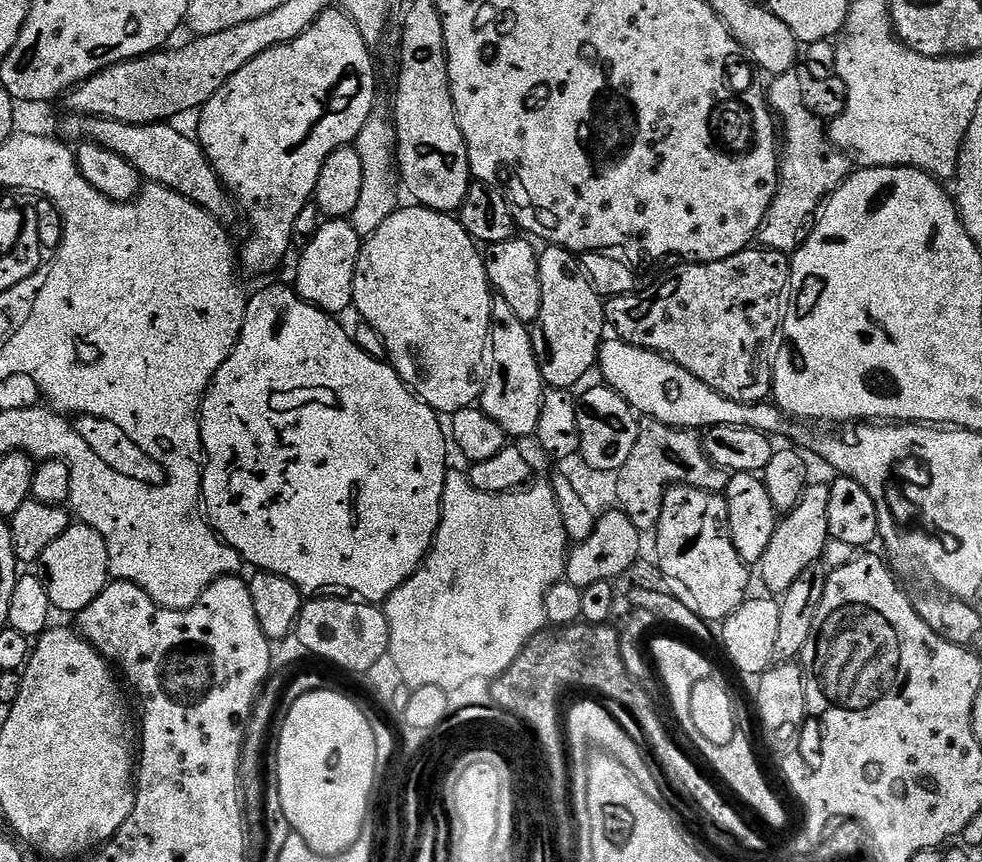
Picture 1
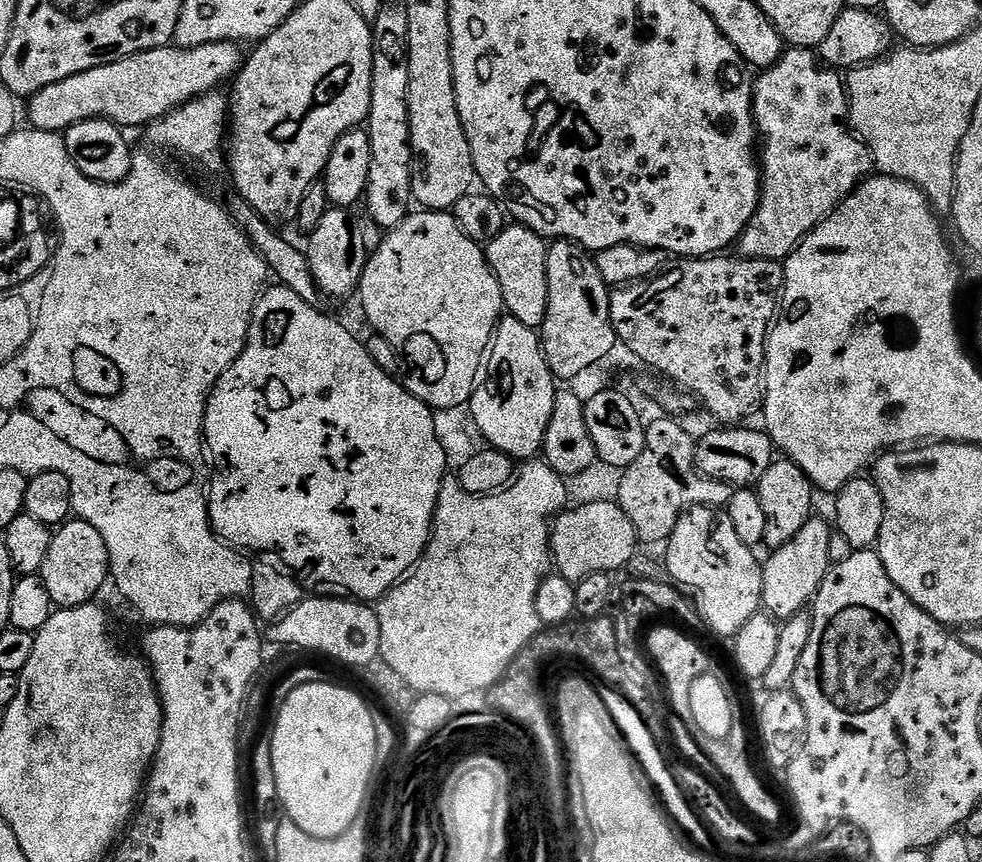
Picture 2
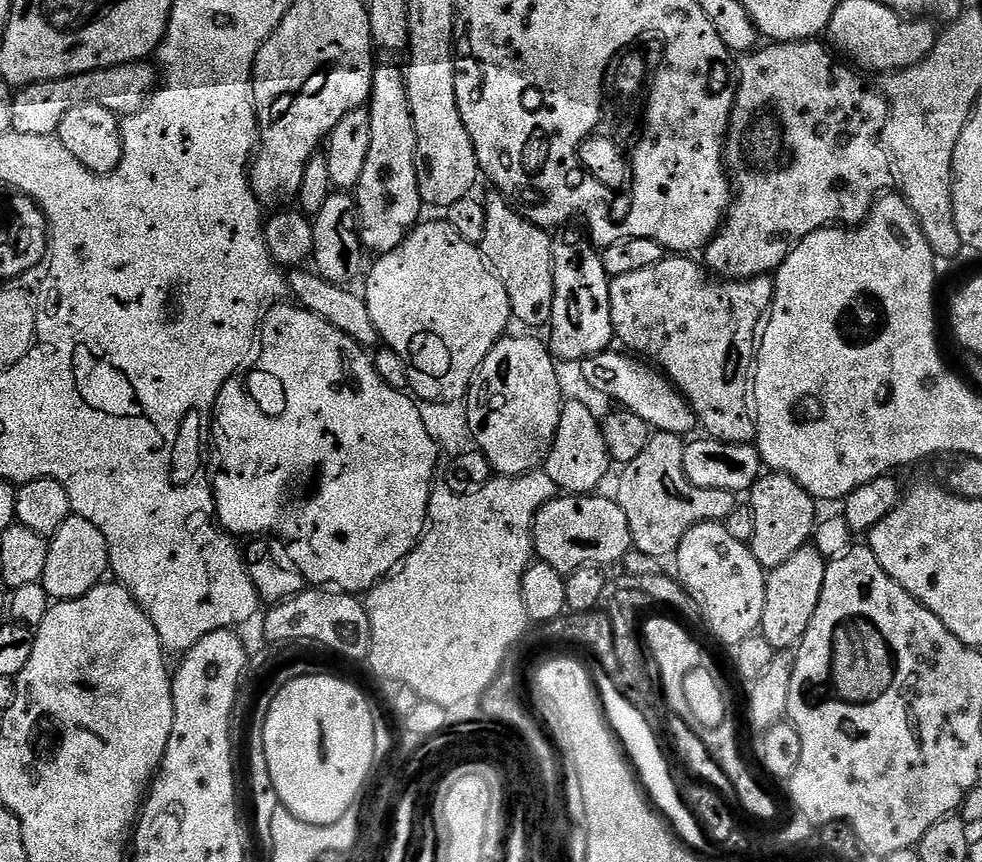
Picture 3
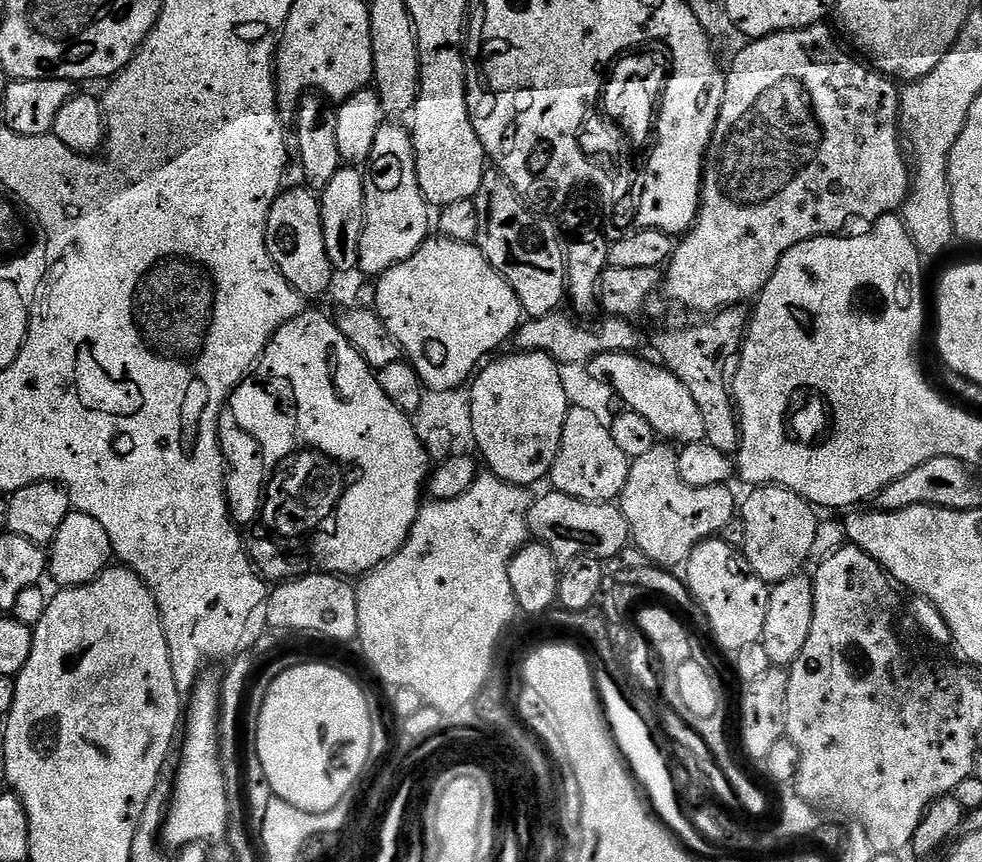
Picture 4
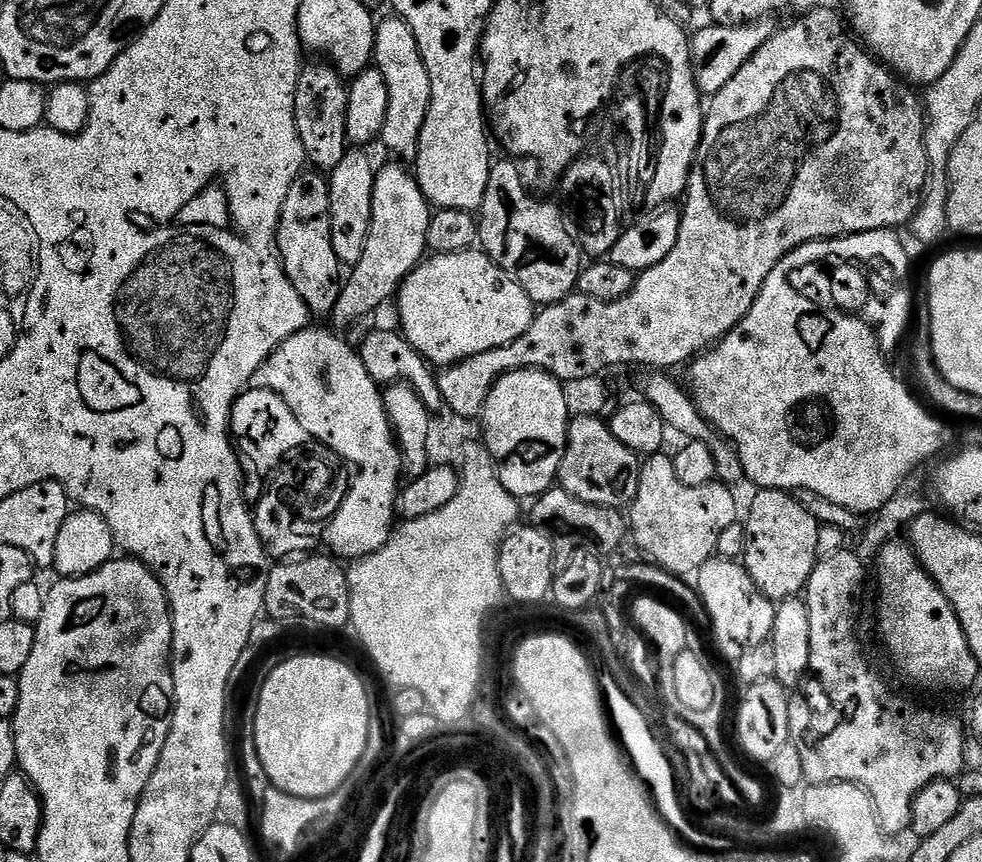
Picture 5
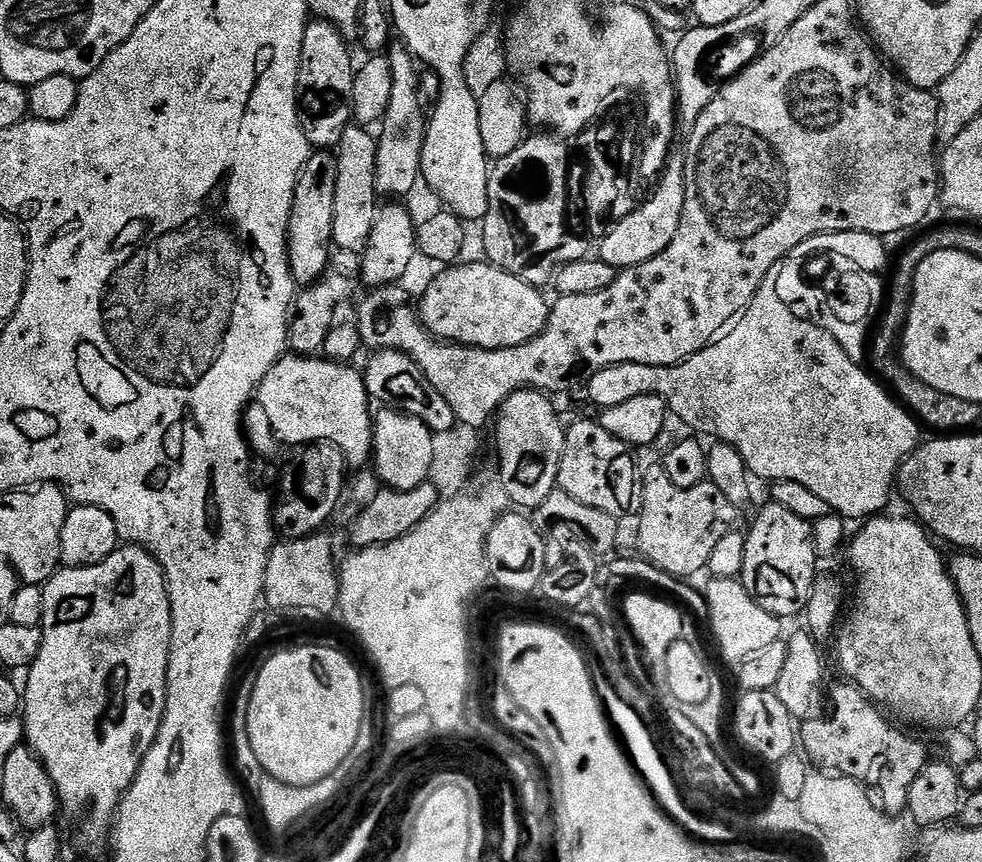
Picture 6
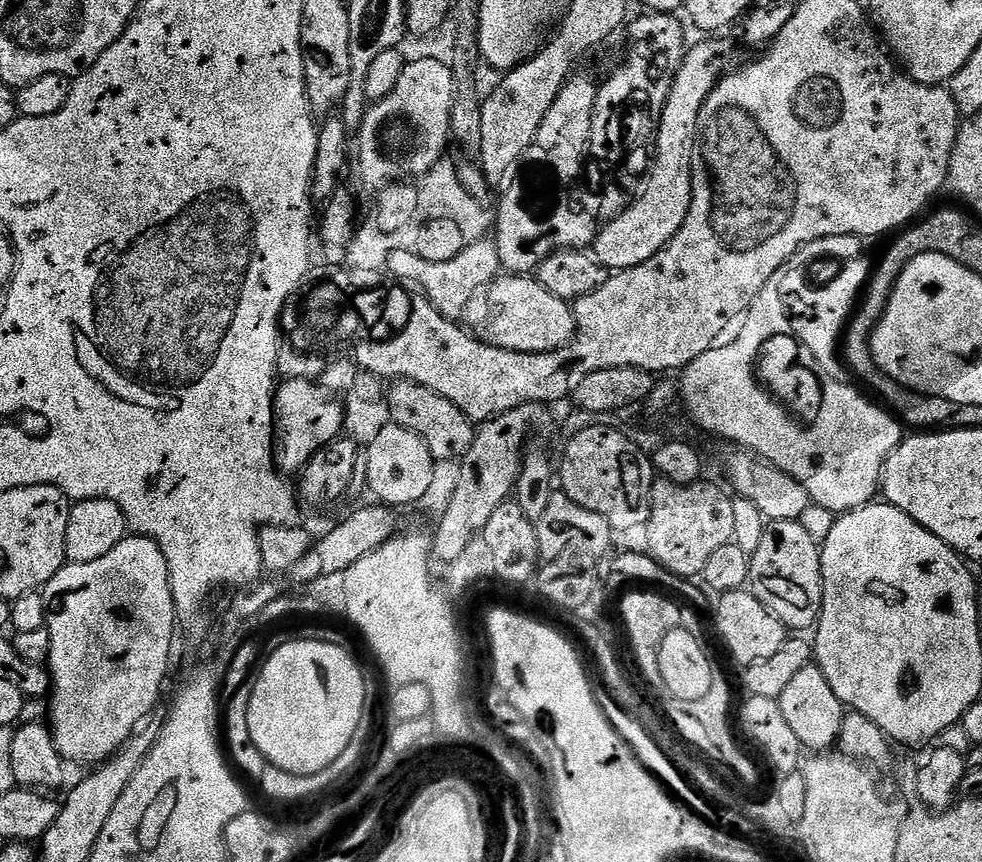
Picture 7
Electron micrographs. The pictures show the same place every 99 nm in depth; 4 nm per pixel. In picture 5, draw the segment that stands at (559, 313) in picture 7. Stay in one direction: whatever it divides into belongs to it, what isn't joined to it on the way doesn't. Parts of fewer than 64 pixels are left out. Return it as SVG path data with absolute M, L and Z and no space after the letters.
M482 250L429 255L405 278L398 293L399 300L399 331L410 342L410 346L414 346L418 355L440 370L462 362L474 354L506 346L514 342L514 338L522 338L522 334L530 330L532 319L538 311L537 305L532 303L526 290L522 290L518 282L509 280L508 275Z

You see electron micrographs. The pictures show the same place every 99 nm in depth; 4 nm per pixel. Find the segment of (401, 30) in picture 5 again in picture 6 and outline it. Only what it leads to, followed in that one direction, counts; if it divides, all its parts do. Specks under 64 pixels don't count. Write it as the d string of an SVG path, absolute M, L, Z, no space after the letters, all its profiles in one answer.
M403 46L394 48L387 53L390 62L390 74L394 74L394 87L390 90L390 106L386 110L382 121L384 129L378 132L376 142L374 186L376 187L377 197L380 198L408 198L411 196L411 190L413 190L415 184L422 179L420 163L422 162L424 142L418 135L422 128L422 117L426 112L426 108L420 105L422 76L421 73L416 73L418 64L412 53Z

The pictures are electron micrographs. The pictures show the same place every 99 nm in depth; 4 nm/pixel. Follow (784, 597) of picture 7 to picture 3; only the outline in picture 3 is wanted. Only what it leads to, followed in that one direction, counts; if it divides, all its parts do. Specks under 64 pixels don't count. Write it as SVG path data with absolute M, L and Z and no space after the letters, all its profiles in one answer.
M774 471L761 475L750 490L751 496L754 538L750 547L760 565L766 570L771 570L782 566L782 562L786 562L790 554L798 554L798 550L802 550L813 539L818 523L818 504L809 492L798 486L794 478Z

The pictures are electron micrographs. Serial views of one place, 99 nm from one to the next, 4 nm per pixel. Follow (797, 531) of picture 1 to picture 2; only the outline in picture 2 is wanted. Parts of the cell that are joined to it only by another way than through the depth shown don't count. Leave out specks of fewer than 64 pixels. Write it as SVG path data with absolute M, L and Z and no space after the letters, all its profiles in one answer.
M813 518L794 534L786 546L775 549L772 557L763 561L764 581L762 582L762 608L767 615L777 622L794 618L805 611L816 598L816 592L822 586L829 567L832 564L830 542L834 528L819 518Z

